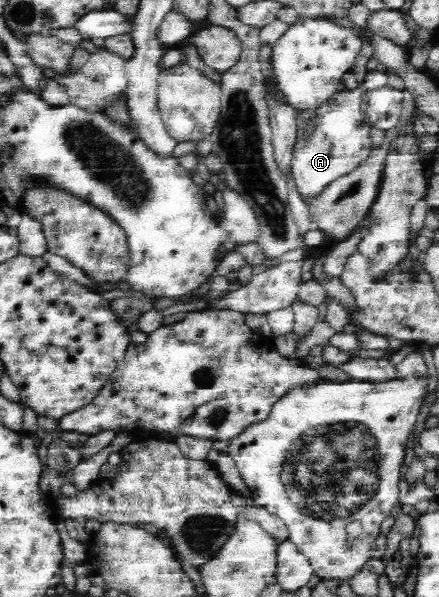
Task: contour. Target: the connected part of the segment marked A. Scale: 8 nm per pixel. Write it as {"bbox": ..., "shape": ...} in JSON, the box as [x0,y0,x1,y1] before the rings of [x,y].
{"bbox":[292,87,373,212],"shape":[[[359,87],[354,90],[345,88],[333,94],[325,104],[317,108],[313,136],[309,140],[300,140],[300,136],[296,136],[292,174],[300,203],[303,203],[309,212],[309,207],[321,197],[321,192],[324,192],[331,182],[349,174],[369,157],[373,145],[369,138],[369,125],[363,121],[365,114],[361,110],[361,100],[363,91]]]}

